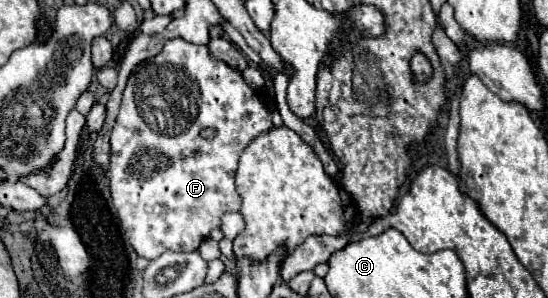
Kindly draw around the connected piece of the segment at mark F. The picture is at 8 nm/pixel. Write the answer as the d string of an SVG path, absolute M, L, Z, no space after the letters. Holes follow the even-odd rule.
M170 39L158 55L138 63L122 93L120 113L110 135L112 155L108 167L110 193L118 210L118 221L136 253L154 259L166 249L194 251L214 227L220 227L220 217L224 213L240 211L242 197L238 197L234 185L240 155L256 135L270 127L268 109L244 83L240 71L212 59L206 45ZM204 127L214 127L216 137L202 139L200 129Z

